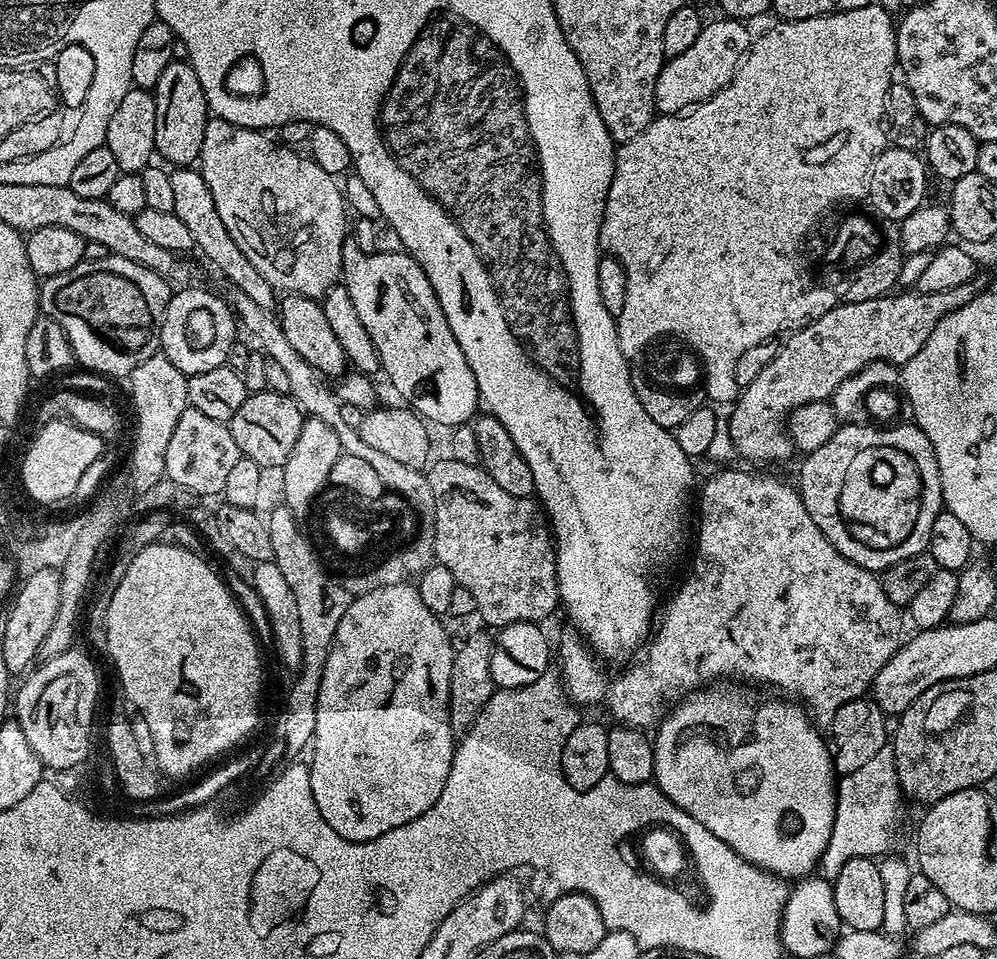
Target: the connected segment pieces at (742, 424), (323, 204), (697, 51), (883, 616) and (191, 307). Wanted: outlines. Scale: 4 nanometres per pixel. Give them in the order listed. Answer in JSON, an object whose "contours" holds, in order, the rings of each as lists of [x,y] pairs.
{"contours":[[[[975,283],[954,286],[952,290],[938,290],[937,292],[917,292],[904,290],[901,296],[887,294],[866,302],[840,302],[835,308],[831,308],[822,318],[810,322],[804,328],[795,329],[787,337],[788,341],[776,352],[776,357],[753,378],[743,385],[742,391],[736,397],[727,413],[730,438],[736,447],[736,455],[742,461],[761,460],[768,464],[771,460],[788,460],[794,456],[792,437],[787,431],[782,430],[782,425],[787,421],[789,414],[795,408],[806,406],[815,400],[828,400],[834,394],[834,390],[845,380],[862,371],[865,366],[874,360],[885,360],[887,364],[902,366],[930,338],[934,326],[946,318],[954,310],[966,306],[978,295]]],[[[219,118],[209,119],[206,126],[206,138],[202,138],[202,150],[198,161],[198,171],[204,175],[206,186],[210,186],[210,194],[214,194],[214,206],[218,206],[218,214],[222,217],[222,223],[226,230],[230,230],[230,238],[238,242],[238,250],[258,266],[258,274],[272,283],[273,288],[284,294],[297,296],[309,296],[312,300],[320,300],[331,288],[337,287],[342,276],[342,252],[346,248],[344,242],[344,212],[346,213],[345,194],[337,177],[326,174],[322,166],[315,164],[307,155],[299,156],[288,148],[279,148],[272,140],[267,140],[263,131],[254,128],[240,128],[237,124],[231,124]]],[[[731,18],[709,19],[704,28],[683,54],[665,59],[654,86],[656,111],[660,114],[680,114],[685,110],[718,94],[734,78],[736,68],[754,39],[748,33],[749,25],[743,20]]],[[[728,466],[723,469],[725,472],[714,473],[705,482],[704,489],[700,492],[700,533],[696,536],[696,557],[692,560],[692,573],[685,578],[684,585],[669,598],[668,605],[665,608],[663,605],[658,616],[658,623],[643,649],[643,652],[645,651],[644,661],[641,664],[630,665],[621,676],[616,676],[612,681],[608,681],[608,676],[604,673],[603,668],[605,665],[597,659],[592,649],[575,631],[569,630],[570,632],[561,638],[560,648],[558,644],[558,664],[560,660],[558,676],[562,681],[562,688],[564,684],[563,691],[573,704],[577,706],[600,704],[604,700],[609,714],[616,719],[613,721],[630,728],[648,730],[664,719],[670,705],[679,701],[682,694],[687,694],[701,686],[711,685],[721,678],[743,678],[745,681],[753,680],[753,682],[748,681],[753,685],[769,684],[770,687],[777,688],[780,691],[777,693],[788,698],[795,698],[803,704],[817,721],[828,722],[843,703],[863,697],[871,689],[872,684],[876,681],[876,675],[882,670],[882,666],[886,666],[886,662],[890,662],[890,658],[900,649],[902,643],[900,616],[902,620],[902,612],[886,596],[877,573],[868,572],[862,566],[850,562],[850,558],[843,556],[829,542],[826,534],[822,534],[822,530],[818,530],[818,522],[814,522],[814,518],[810,518],[799,491],[793,485],[791,488],[786,481],[779,480],[776,476],[763,476],[760,472],[739,472],[734,467],[736,466]]],[[[184,286],[173,291],[160,331],[160,352],[187,377],[227,364],[230,350],[238,340],[238,321],[229,301],[204,288],[192,287]]]]}

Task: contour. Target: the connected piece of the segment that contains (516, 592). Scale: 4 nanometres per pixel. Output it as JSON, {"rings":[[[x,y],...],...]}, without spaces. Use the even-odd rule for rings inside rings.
{"rings":[[[445,458],[445,460],[438,461],[436,465],[434,464],[427,469],[426,475],[430,482],[430,490],[434,494],[434,506],[436,507],[436,529],[434,529],[435,563],[446,566],[446,570],[450,570],[450,574],[454,574],[457,585],[465,587],[467,590],[470,590],[470,593],[474,594],[479,618],[481,617],[488,624],[493,624],[493,629],[499,630],[514,622],[530,622],[531,620],[544,622],[544,619],[555,608],[557,611],[560,604],[560,583],[556,573],[556,545],[550,521],[543,507],[532,496],[506,494],[506,490],[502,490],[502,486],[498,486],[498,482],[494,482],[494,478],[490,478],[490,474],[486,474],[483,467],[467,464],[466,462],[458,462],[451,458]]]}

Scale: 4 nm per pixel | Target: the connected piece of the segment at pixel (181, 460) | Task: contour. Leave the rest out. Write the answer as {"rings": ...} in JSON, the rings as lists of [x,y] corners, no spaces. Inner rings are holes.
{"rings":[[[187,408],[178,418],[178,426],[174,426],[174,434],[170,434],[170,446],[166,446],[165,477],[178,486],[186,486],[198,498],[204,496],[219,497],[226,486],[226,477],[240,460],[238,442],[234,442],[234,434],[230,434],[227,423],[223,420],[206,418],[202,410]]]}

